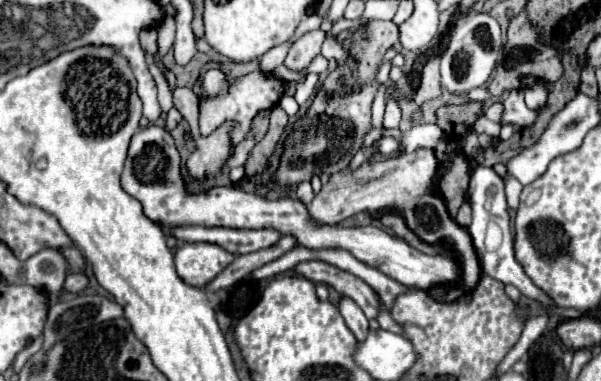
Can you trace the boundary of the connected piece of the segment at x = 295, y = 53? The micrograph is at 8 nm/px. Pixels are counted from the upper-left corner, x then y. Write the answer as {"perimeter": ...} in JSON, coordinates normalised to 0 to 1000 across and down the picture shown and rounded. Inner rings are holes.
{"perimeter":[[[532,73],[502,89],[496,105],[486,110],[473,168],[479,178],[489,178],[489,184],[509,178],[516,168],[516,157],[532,142],[532,121],[536,121],[539,100],[542,100],[542,84],[532,79]]]}

